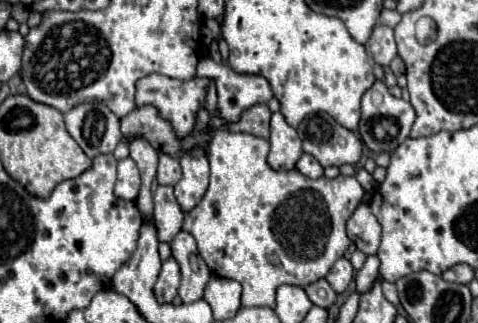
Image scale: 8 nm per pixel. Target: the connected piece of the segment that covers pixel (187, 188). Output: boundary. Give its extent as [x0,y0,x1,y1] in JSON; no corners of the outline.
[174,148,208,212]

